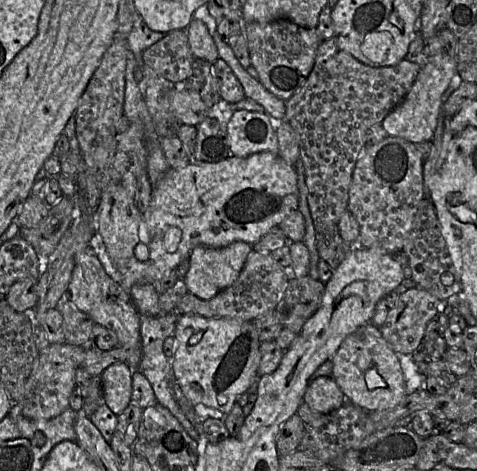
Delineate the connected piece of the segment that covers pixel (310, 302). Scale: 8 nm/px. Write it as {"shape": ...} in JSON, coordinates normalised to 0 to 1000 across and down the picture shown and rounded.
{"shape":[[[650,586],[608,592],[591,635],[574,656],[593,699],[625,709],[671,652],[679,620],[681,603]]]}

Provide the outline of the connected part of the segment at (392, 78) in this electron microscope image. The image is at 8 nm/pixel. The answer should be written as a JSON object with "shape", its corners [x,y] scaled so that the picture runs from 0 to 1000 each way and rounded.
{"shape":[[[698,79],[688,85],[677,85],[662,113],[660,134],[652,155],[642,168],[635,183],[600,214],[600,255],[612,268],[625,291],[625,306],[629,314],[629,333],[635,342],[639,357],[639,384],[646,401],[646,437],[650,444],[652,461],[656,467],[658,484],[665,499],[671,497],[694,497],[706,488],[706,476],[711,471],[717,454],[730,446],[730,416],[732,416],[732,399],[738,384],[738,369],[746,348],[751,333],[757,327],[759,316],[765,310],[765,289],[767,280],[776,270],[788,263],[799,263],[805,251],[847,210],[847,206],[860,193],[864,180],[868,178],[883,140],[862,134],[849,125],[839,130],[826,140],[813,142],[778,142],[753,132],[740,119],[730,115],[727,110],[715,106],[709,96],[704,81]]]}

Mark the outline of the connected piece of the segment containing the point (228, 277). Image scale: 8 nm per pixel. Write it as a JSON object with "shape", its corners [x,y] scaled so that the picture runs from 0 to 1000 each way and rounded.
{"shape":[[[509,512],[488,514],[468,527],[409,524],[396,541],[396,571],[386,588],[394,620],[423,637],[444,635],[491,603],[528,533],[528,520]]]}

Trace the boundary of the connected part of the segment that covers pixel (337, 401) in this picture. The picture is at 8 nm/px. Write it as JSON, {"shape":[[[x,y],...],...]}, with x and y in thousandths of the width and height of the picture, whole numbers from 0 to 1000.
{"shape":[[[671,798],[648,811],[635,854],[654,870],[688,879],[723,856],[723,839],[692,798]]]}

